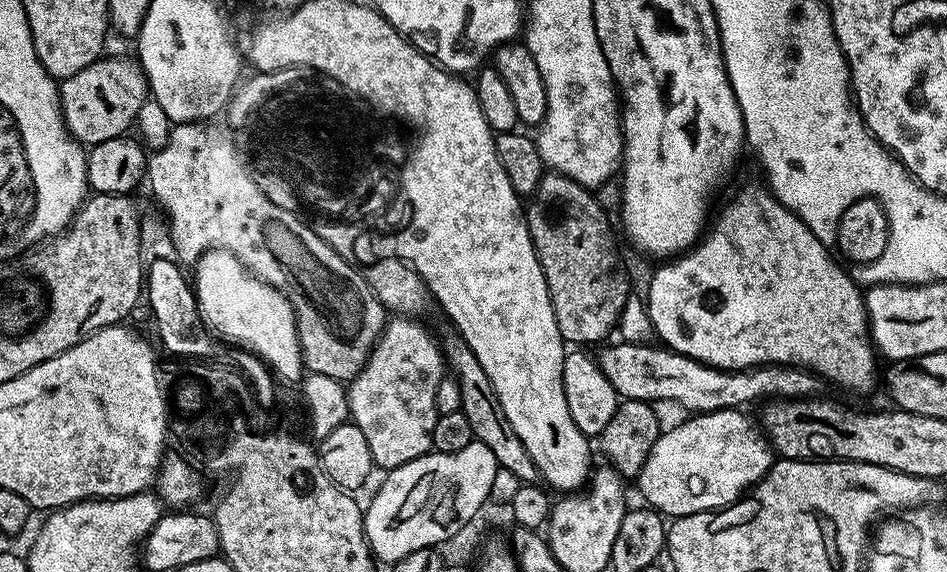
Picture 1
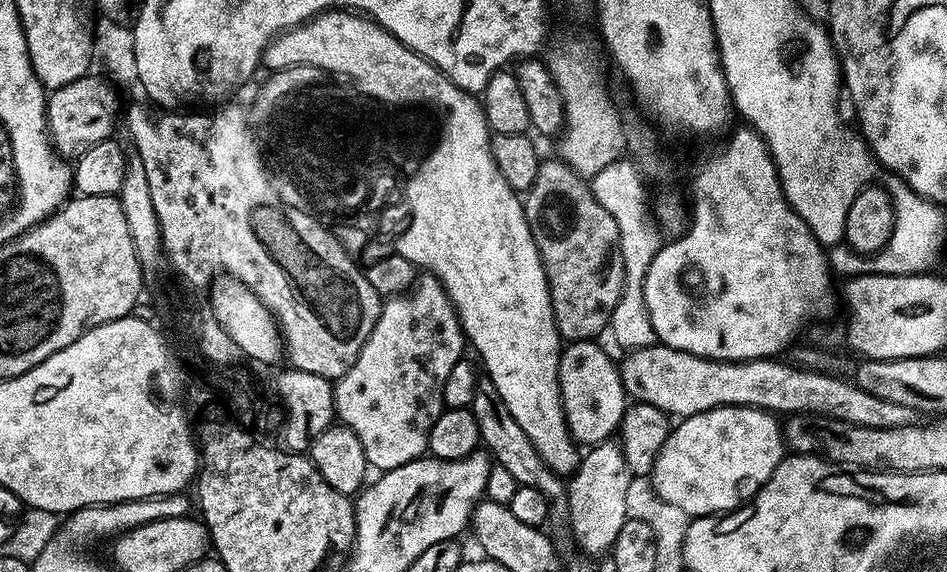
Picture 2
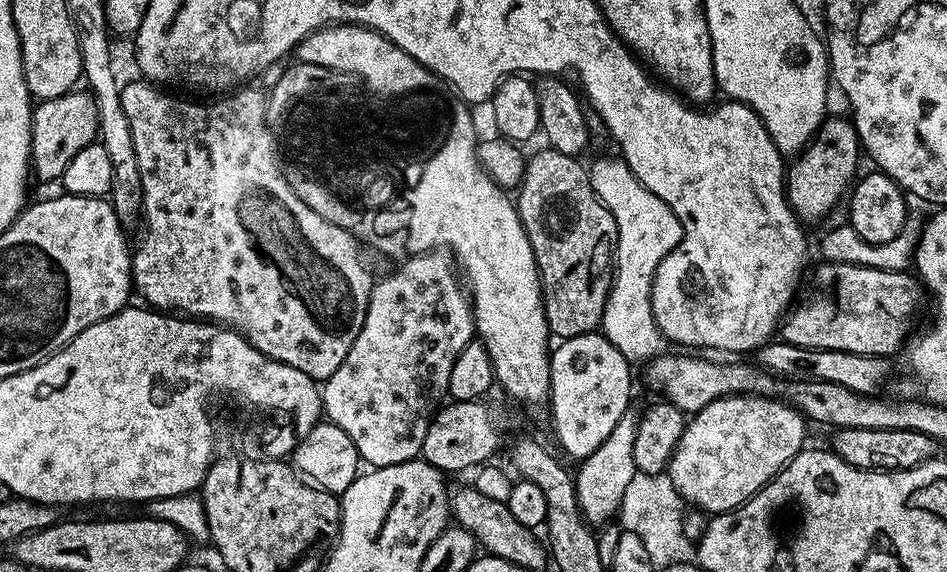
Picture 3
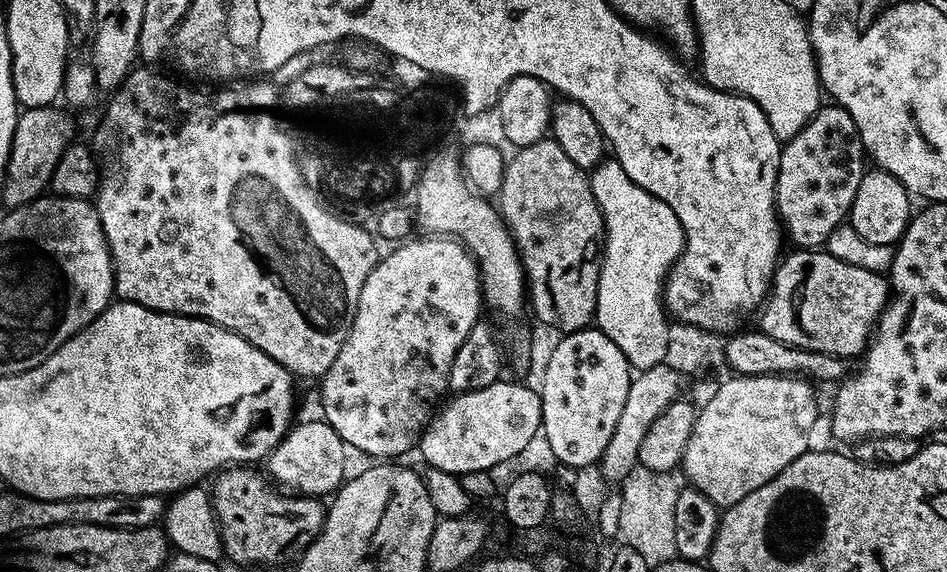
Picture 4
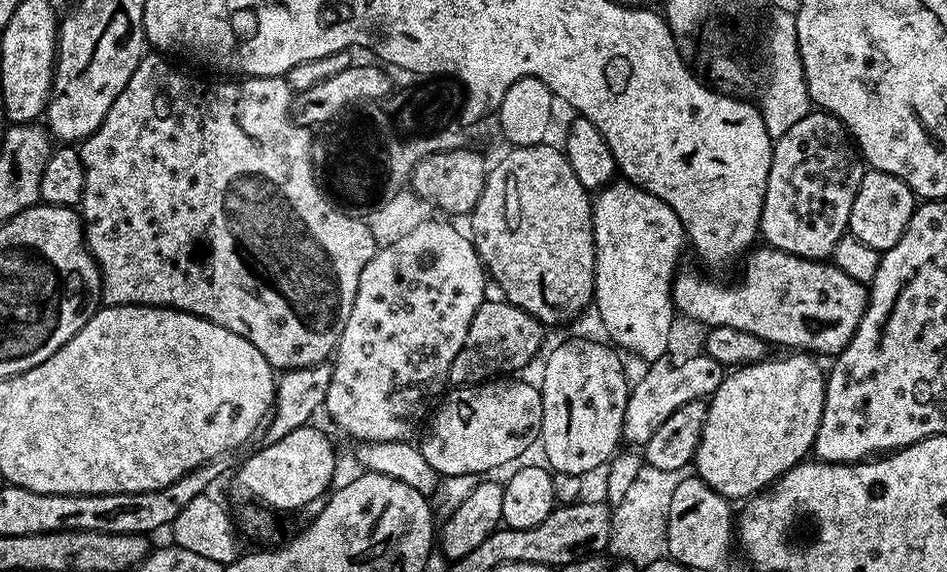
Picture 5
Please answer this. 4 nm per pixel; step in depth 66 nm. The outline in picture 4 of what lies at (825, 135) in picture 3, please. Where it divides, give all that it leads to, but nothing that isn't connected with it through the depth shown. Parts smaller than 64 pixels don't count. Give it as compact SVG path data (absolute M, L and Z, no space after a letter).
M829 105L822 106L807 126L783 145L780 153L777 215L787 237L789 234L800 250L819 249L830 233L841 227L866 171L866 153L854 120L840 105Z

